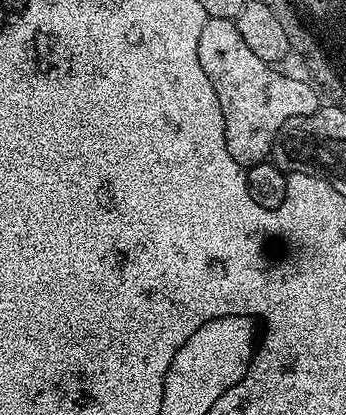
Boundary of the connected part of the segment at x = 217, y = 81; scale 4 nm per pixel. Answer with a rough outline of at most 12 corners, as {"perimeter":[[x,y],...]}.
{"perimeter":[[206,17],[199,64],[227,152],[270,157],[287,120],[319,105],[314,83],[247,48],[234,19]]}

